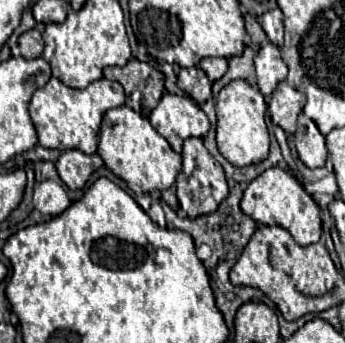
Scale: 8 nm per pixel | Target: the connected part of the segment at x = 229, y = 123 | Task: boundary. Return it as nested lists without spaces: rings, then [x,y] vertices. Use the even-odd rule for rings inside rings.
[[[231,81],[219,91],[216,100],[216,142],[221,155],[235,167],[245,167],[259,163],[269,153],[269,131],[265,125],[267,103],[259,89],[251,87],[247,81]]]

